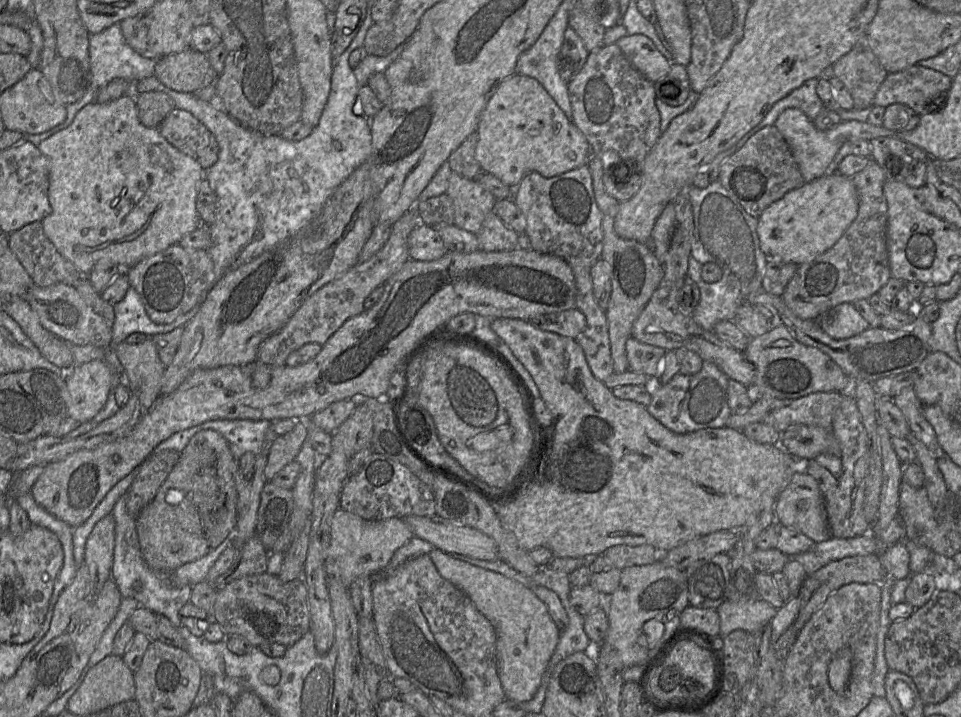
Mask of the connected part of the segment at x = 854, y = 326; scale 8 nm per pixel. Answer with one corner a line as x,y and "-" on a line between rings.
842,303
814,320
830,337
841,340
855,336
869,328
868,322
852,303

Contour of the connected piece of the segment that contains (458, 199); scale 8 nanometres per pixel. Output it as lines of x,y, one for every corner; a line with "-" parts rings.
452,172
446,193
454,208
454,224
477,234
486,216
493,211
496,198
475,179

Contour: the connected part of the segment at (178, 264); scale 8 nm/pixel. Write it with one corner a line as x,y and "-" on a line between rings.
178,243
123,271
130,286
139,294
148,316
156,323
170,323
198,307
215,284
214,265
207,250
186,248

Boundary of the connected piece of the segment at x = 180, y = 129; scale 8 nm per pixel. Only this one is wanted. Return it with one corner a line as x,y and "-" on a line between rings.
175,106
157,128
170,144
197,161
203,170
216,162
219,146
215,136
189,111

